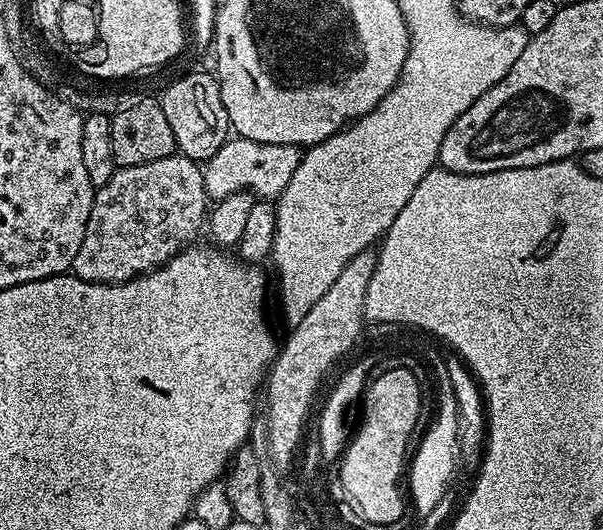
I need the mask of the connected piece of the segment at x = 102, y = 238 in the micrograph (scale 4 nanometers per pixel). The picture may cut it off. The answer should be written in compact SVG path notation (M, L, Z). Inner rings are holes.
M174 155L164 157L163 159L155 159L151 163L143 163L142 165L122 165L117 167L111 175L107 183L98 188L93 194L93 202L91 203L91 215L87 219L87 231L84 232L83 241L80 243L78 254L72 260L70 272L77 278L83 279L85 282L103 282L105 284L117 284L123 281L129 281L133 277L141 276L149 273L153 269L161 268L182 249L186 249L198 237L197 232L202 232L203 226L207 221L207 196L205 191L205 174L202 166L196 161L192 161L190 157L182 157Z

